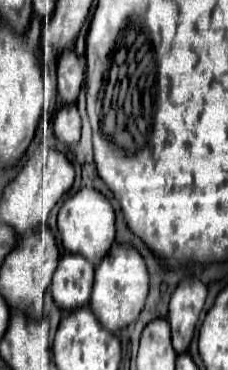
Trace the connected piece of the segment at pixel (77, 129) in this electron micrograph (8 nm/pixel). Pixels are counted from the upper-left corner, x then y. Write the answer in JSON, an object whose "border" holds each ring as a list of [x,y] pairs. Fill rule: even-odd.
{"border":[[[75,103],[63,105],[61,111],[55,115],[53,133],[67,147],[79,143],[79,137],[81,137],[81,117],[79,117],[79,111],[77,111]]]}

